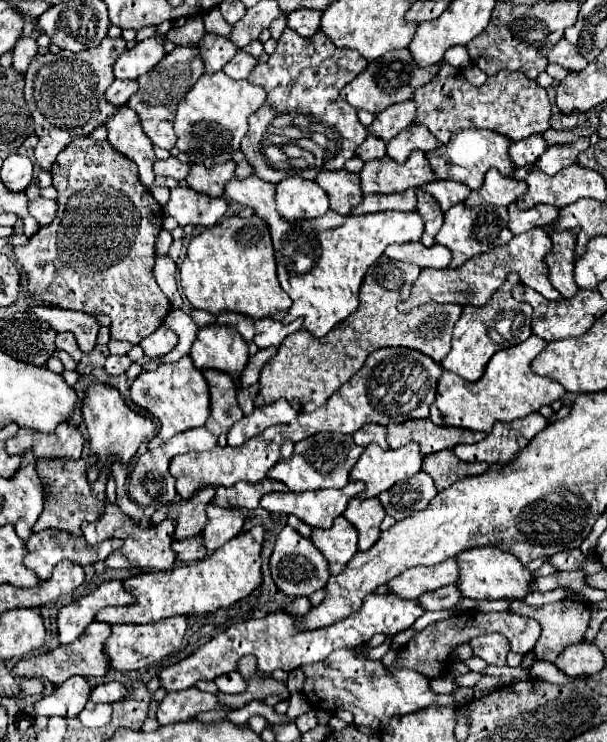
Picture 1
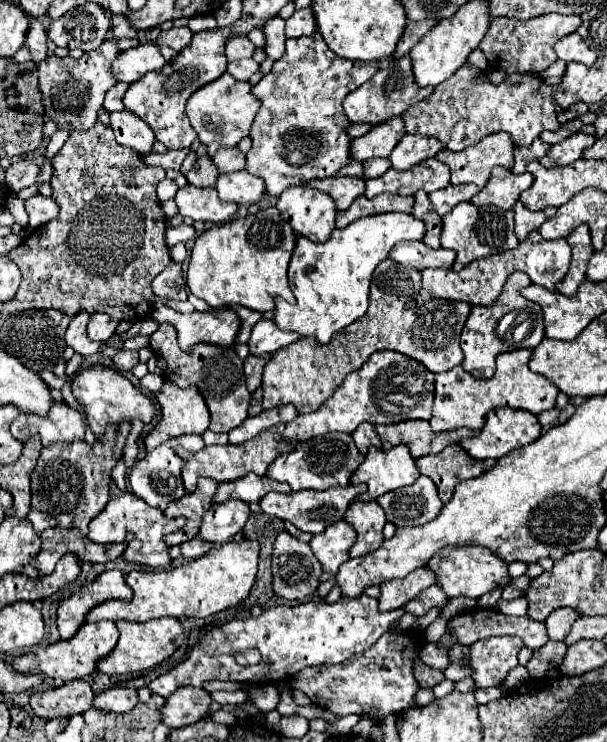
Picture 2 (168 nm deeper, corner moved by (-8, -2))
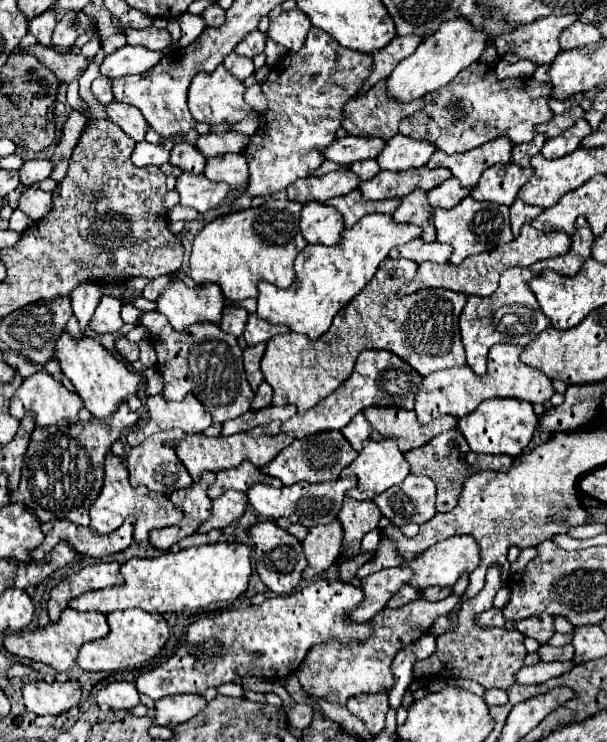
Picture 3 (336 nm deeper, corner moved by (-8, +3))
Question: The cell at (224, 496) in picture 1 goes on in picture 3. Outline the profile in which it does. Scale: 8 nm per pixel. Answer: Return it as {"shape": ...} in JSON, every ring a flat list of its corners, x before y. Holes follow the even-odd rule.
{"shape":[[243,462,239,468,219,472,215,484,207,490,207,494,209,494,211,500,215,500,225,490,241,490,241,492,247,492,253,484,267,484,267,486,273,486,273,488,281,488,283,486,283,482,279,478,273,478,273,476,263,474,251,462]]}

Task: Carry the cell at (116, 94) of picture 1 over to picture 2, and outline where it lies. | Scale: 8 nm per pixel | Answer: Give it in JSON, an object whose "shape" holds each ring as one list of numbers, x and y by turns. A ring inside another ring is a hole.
{"shape":[[115,83,115,85,113,85,113,87,107,91,103,107,105,107,109,113,113,113,113,111,121,111,121,109,123,109,121,99,123,99,123,95,125,95,127,87,129,87,127,83]]}

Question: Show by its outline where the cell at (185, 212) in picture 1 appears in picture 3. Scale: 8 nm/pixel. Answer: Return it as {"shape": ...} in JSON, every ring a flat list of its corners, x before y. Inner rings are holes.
{"shape":[[183,172,177,178,177,190,181,196,181,204,195,208,201,214,223,204,231,192,231,188,225,186,225,182,213,182,203,174,197,176,189,172]]}

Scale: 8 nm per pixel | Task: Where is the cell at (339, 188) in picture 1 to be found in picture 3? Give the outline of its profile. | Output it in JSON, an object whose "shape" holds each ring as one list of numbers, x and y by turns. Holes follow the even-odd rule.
{"shape":[[351,170,343,172,329,172,325,176,309,176,309,178,299,178,297,182,287,186,289,200,293,202,309,202,309,200,319,200,327,202,337,196,345,196,359,188,359,178]]}

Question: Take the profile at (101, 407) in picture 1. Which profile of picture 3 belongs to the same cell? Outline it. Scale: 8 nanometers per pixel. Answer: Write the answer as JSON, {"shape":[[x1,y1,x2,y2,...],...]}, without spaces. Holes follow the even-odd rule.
{"shape":[[65,332,63,336,57,340,57,348,55,348,55,358,61,364,63,374,71,380,71,384,75,386,77,394,81,396,85,408,91,412,93,418,97,420,105,420,107,416,111,416,123,402,127,402,127,398,137,396,139,386,141,386,141,374,127,370,125,362,113,358,97,340,93,338,81,338,81,340,73,340,69,338]]}

